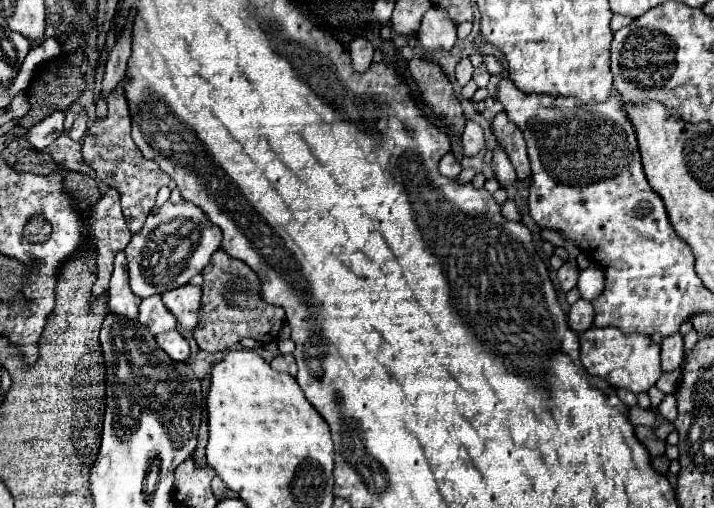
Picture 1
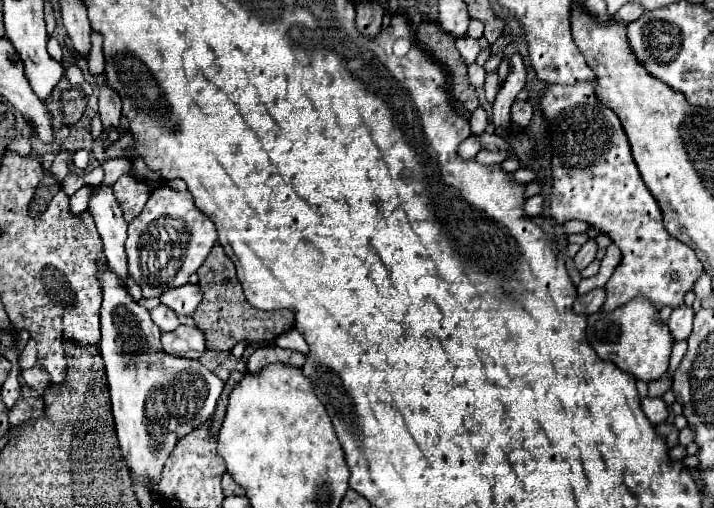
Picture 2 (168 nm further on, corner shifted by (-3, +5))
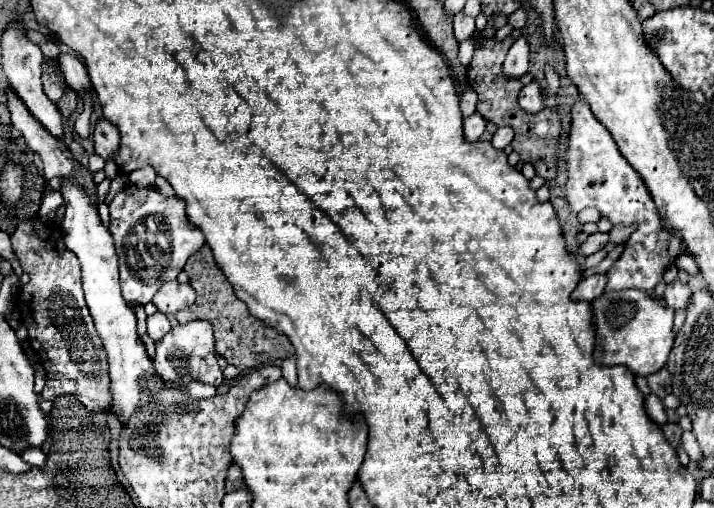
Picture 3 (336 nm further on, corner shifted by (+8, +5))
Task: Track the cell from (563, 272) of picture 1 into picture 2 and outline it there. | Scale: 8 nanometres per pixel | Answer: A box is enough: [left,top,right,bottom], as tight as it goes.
[575,240,597,272]

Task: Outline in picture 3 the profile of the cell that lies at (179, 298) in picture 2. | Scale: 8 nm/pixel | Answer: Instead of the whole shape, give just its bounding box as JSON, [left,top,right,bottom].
[154,280,196,314]

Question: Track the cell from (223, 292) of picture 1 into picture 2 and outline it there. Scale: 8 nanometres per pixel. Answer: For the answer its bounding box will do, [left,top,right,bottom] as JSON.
[193,244,295,350]

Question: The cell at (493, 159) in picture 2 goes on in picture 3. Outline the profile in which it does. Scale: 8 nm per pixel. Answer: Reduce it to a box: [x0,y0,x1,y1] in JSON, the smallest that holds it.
[492,126,514,150]

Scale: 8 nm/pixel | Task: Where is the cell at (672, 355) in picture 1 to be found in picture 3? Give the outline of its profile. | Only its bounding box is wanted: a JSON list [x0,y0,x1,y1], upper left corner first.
[664,280,692,310]

